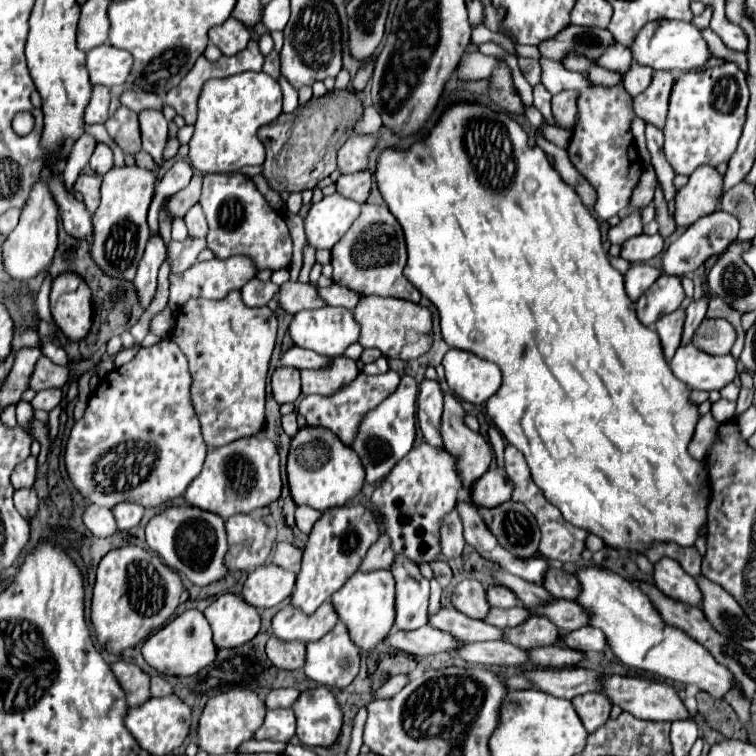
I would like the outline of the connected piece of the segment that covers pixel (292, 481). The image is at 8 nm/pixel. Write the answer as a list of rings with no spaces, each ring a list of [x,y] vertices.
[[[303,426],[291,438],[287,454],[287,482],[295,504],[305,504],[319,512],[325,512],[329,508],[347,504],[359,494],[365,482],[365,470],[357,452],[341,444],[341,440],[333,436],[333,432],[329,432],[327,428]]]

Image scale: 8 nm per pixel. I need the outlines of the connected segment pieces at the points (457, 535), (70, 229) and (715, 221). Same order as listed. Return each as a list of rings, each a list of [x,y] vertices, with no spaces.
[[[457,508],[449,512],[441,524],[439,524],[439,534],[441,534],[441,554],[443,558],[457,558],[463,548],[465,548],[465,538],[463,538],[463,524]]]
[[[53,176],[49,186],[51,186],[51,192],[57,200],[59,210],[61,210],[61,218],[63,218],[63,226],[65,226],[67,234],[73,238],[79,238],[79,240],[91,238],[93,236],[93,222],[91,222],[91,214],[87,212],[85,204],[75,200],[75,196],[65,190],[59,176]]]
[[[723,210],[711,212],[709,216],[703,216],[701,220],[697,220],[695,224],[691,224],[665,252],[663,256],[663,272],[669,276],[683,276],[689,272],[695,272],[709,256],[717,256],[721,252],[725,252],[725,248],[737,240],[737,232],[739,232],[739,220],[733,214],[727,214]]]

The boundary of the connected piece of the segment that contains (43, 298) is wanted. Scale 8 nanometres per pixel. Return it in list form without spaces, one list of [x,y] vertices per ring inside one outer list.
[[[47,270],[45,272],[45,279],[40,288],[36,302],[39,317],[41,318],[41,320],[45,320],[47,322],[53,322],[50,311],[50,301],[49,301],[51,287],[52,287],[52,279],[49,270]]]

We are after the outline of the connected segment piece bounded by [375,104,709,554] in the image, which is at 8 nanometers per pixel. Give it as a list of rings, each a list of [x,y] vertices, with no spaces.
[[[455,104],[441,116],[439,124],[429,132],[429,136],[423,142],[413,144],[407,152],[383,152],[379,156],[375,178],[383,194],[383,200],[387,202],[391,214],[399,220],[405,232],[405,242],[409,250],[405,276],[437,308],[443,340],[451,348],[467,350],[483,360],[495,362],[501,368],[503,384],[487,400],[485,408],[497,430],[503,434],[503,438],[525,456],[527,466],[531,470],[531,478],[541,488],[543,496],[555,508],[559,508],[567,522],[587,530],[589,534],[597,534],[599,538],[603,538],[605,546],[615,550],[641,554],[655,542],[675,542],[683,548],[695,546],[699,530],[707,526],[709,504],[709,488],[705,488],[707,470],[703,462],[693,460],[693,456],[687,450],[699,420],[697,404],[691,402],[687,386],[673,376],[673,370],[669,368],[663,356],[661,342],[657,340],[657,332],[653,332],[637,320],[635,302],[631,302],[625,294],[623,274],[609,264],[609,258],[603,252],[597,220],[583,206],[575,190],[559,178],[555,168],[549,164],[545,152],[541,148],[529,148],[527,134],[521,128],[521,124],[515,122],[509,114],[497,114],[479,104]]]

